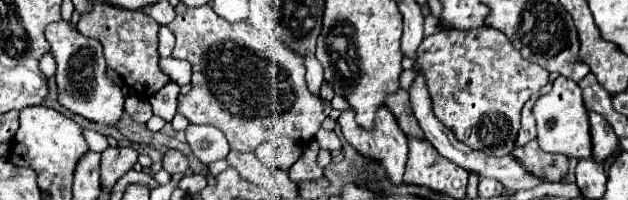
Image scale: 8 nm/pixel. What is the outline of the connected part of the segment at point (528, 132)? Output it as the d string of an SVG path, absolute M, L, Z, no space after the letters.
M538 92L524 104L522 108L522 128L518 132L518 138L516 138L516 146L524 146L528 140L536 138L536 124L534 124L534 118L532 118L532 106L534 102L538 100Z

